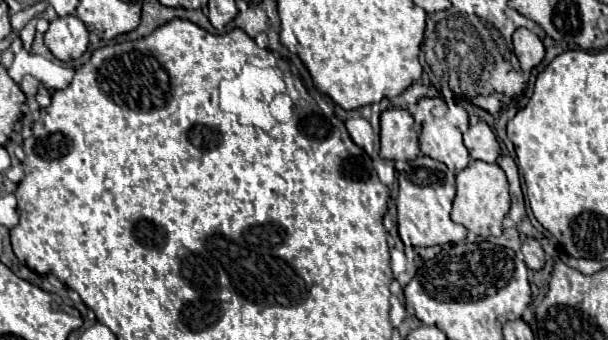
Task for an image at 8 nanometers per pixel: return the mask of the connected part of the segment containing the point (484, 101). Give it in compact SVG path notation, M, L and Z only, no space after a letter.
M477 96L471 102L475 106L481 106L483 110L487 110L489 114L499 114L499 110L501 110L501 102L495 96Z

